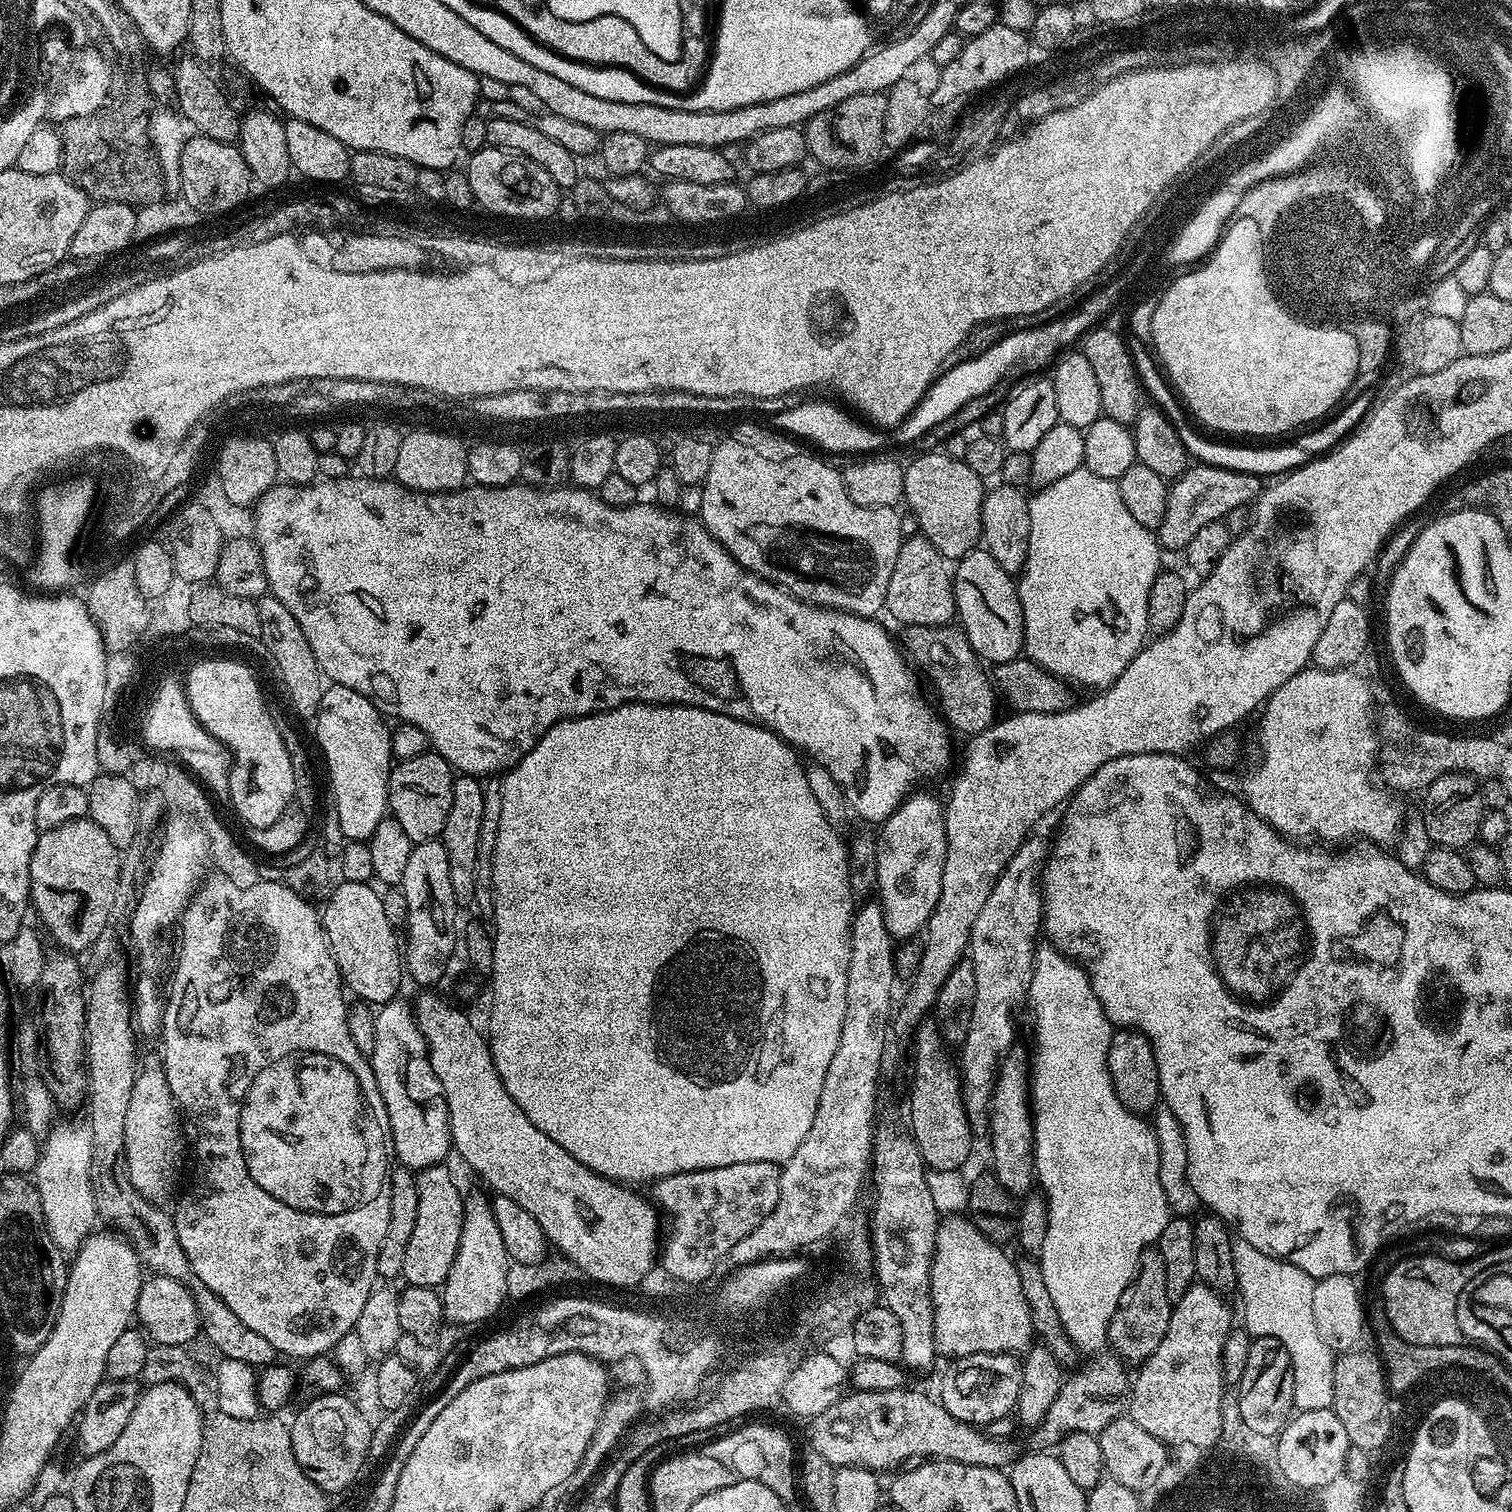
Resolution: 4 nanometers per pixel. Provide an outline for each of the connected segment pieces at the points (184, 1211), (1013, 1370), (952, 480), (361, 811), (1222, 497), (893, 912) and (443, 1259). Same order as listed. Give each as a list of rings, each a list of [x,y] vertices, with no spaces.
[[[213,871],[205,879],[204,883],[196,889],[192,896],[192,901],[184,908],[184,914],[179,921],[180,928],[180,957],[176,960],[176,969],[172,972],[172,989],[167,989],[166,1001],[164,1004],[164,1023],[160,1027],[159,1037],[164,1038],[164,1060],[162,1067],[165,1078],[170,1084],[170,1091],[179,1104],[179,1110],[186,1117],[187,1123],[192,1123],[196,1127],[196,1181],[192,1184],[192,1189],[188,1192],[188,1197],[174,1208],[174,1219],[176,1221],[176,1233],[178,1242],[182,1250],[186,1250],[186,1258],[190,1258],[190,1266],[254,1334],[262,1334],[270,1346],[276,1348],[281,1357],[300,1356],[307,1358],[310,1356],[323,1356],[331,1353],[338,1341],[342,1337],[355,1329],[358,1322],[358,1314],[362,1314],[362,1306],[366,1306],[366,1298],[370,1298],[373,1288],[377,1287],[378,1277],[376,1274],[376,1263],[378,1262],[378,1250],[382,1246],[382,1238],[386,1238],[386,1230],[390,1226],[390,1186],[392,1185],[392,1170],[394,1167],[394,1153],[392,1150],[392,1131],[390,1130],[390,1118],[384,1105],[382,1094],[378,1090],[378,1082],[374,1078],[374,1070],[369,1057],[362,1055],[354,1042],[351,1040],[350,1026],[348,1025],[349,1001],[344,1001],[346,989],[343,980],[340,978],[340,971],[334,962],[332,947],[328,941],[328,936],[324,933],[324,922],[319,911],[312,909],[314,906],[311,899],[305,898],[290,886],[279,884],[278,882],[262,881],[257,885],[249,887],[239,887],[220,871]]]
[[[979,1352],[953,1359],[940,1388],[939,1403],[954,1418],[973,1426],[985,1426],[992,1420],[1007,1417],[1020,1397],[1022,1364],[1016,1359],[1015,1355],[999,1352]]]
[[[943,450],[926,452],[907,461],[904,470],[904,499],[907,511],[918,520],[919,531],[945,560],[955,562],[982,540],[982,502],[985,481],[965,460],[950,458]]]
[[[341,684],[325,687],[320,712],[314,717],[316,740],[324,751],[324,764],[328,767],[328,780],[332,783],[332,800],[336,803],[334,815],[338,818],[336,828],[348,842],[366,842],[374,834],[378,822],[386,819],[388,812],[388,779],[394,767],[392,755],[392,728],[383,712],[379,712],[358,690],[350,690]]]
[[[1193,463],[1177,480],[1171,481],[1166,502],[1166,518],[1158,529],[1161,549],[1187,549],[1190,538],[1202,530],[1202,526],[1223,521],[1235,508],[1247,509],[1264,491],[1265,481],[1250,473],[1215,468],[1212,465]]]
[[[913,790],[890,814],[888,820],[879,825],[876,836],[876,892],[878,903],[884,911],[886,930],[893,941],[903,942],[919,937],[928,927],[928,919],[938,906],[938,894],[942,894],[942,866],[946,862],[946,830],[944,829],[945,805],[932,792]]]
[[[447,1163],[419,1169],[415,1173],[418,1186],[418,1219],[406,1246],[406,1266],[403,1279],[414,1286],[439,1289],[454,1266],[454,1254],[458,1254],[458,1238],[462,1238],[465,1197],[452,1177]]]

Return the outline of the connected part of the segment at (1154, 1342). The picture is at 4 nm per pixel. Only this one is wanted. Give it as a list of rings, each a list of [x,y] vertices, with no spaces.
[[[1152,1254],[1148,1264],[1146,1260],[1139,1265],[1128,1291],[1120,1301],[1120,1307],[1116,1309],[1112,1320],[1108,1323],[1107,1343],[1112,1343],[1120,1351],[1121,1361],[1143,1362],[1160,1345],[1160,1340],[1168,1329],[1168,1319],[1171,1318],[1174,1307],[1168,1291],[1164,1289],[1165,1286],[1166,1274],[1162,1258],[1159,1254]]]

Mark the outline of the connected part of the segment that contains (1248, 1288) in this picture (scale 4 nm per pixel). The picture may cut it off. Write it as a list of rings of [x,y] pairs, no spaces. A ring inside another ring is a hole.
[[[1269,1259],[1265,1268],[1248,1264],[1244,1273],[1239,1273],[1240,1294],[1244,1302],[1244,1324],[1253,1337],[1273,1336],[1284,1340],[1292,1351],[1296,1371],[1294,1376],[1293,1405],[1299,1411],[1330,1408],[1334,1396],[1334,1368],[1329,1368],[1328,1352],[1316,1336],[1310,1316],[1310,1287],[1315,1286],[1315,1277],[1287,1261]]]

